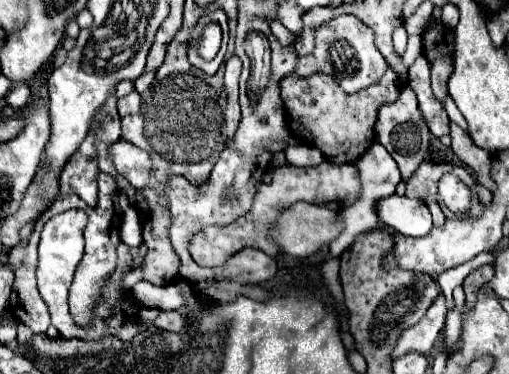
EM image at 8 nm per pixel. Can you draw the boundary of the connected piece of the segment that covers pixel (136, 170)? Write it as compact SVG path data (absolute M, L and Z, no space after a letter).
M120 140L110 148L110 158L116 164L118 172L134 188L142 188L144 184L148 184L148 152L126 140Z

